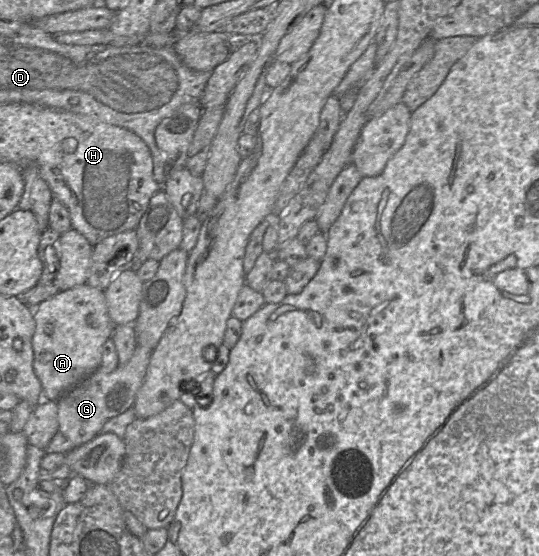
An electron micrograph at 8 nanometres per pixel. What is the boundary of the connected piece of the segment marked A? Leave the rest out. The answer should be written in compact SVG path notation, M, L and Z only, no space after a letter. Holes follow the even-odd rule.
M88 284L58 292L41 302L33 309L33 317L35 321L35 332L32 337L33 369L42 385L42 398L58 401L100 367L103 344L112 336L115 324L109 316L104 291ZM49 323L53 324L52 333L47 332L47 324Z

